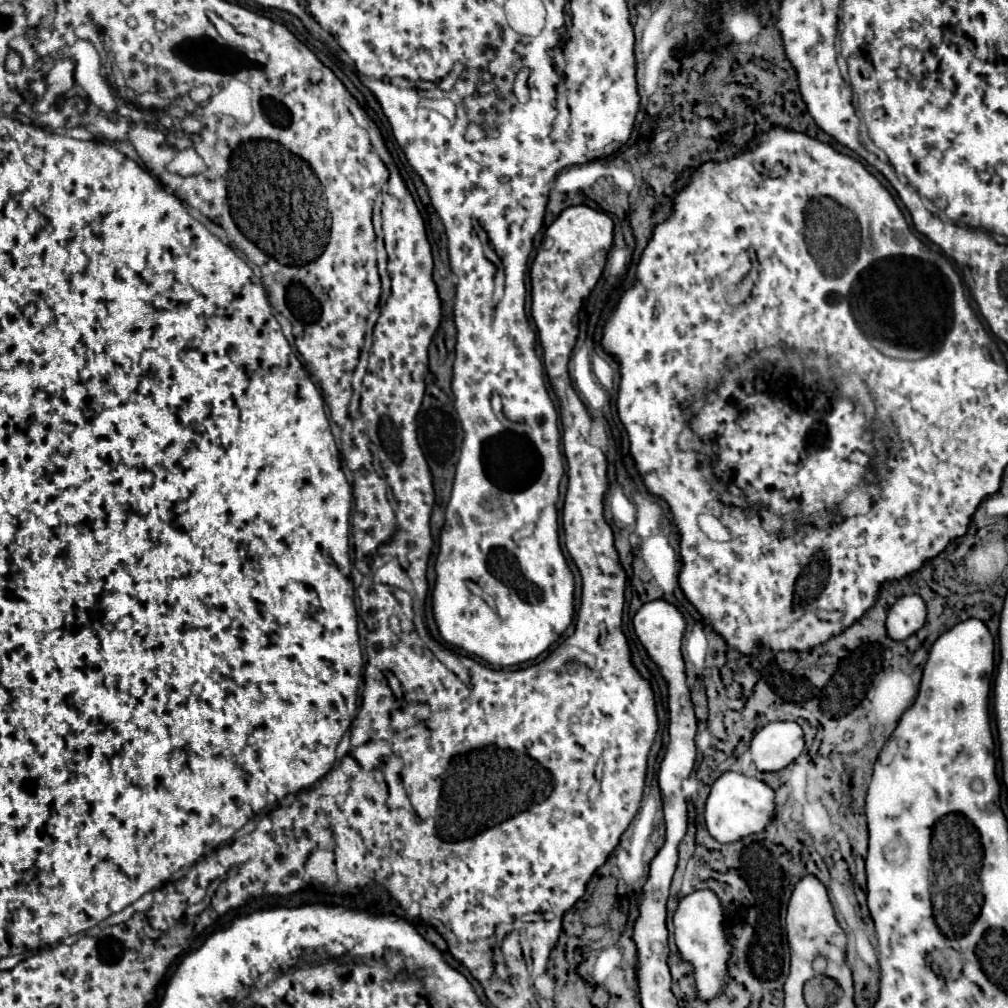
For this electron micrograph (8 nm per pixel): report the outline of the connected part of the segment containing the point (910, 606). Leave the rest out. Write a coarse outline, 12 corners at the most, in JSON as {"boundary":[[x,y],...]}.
{"boundary":[[918,595],[898,597],[888,609],[886,631],[902,641],[926,621]]}

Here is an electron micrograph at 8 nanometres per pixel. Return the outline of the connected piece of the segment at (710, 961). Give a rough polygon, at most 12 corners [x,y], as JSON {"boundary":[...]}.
{"boundary":[[694,891],[674,913],[682,959],[698,997],[726,985],[730,945],[712,891]]}

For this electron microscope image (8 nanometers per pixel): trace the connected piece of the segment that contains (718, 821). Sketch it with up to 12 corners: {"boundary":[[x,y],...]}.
{"boundary":[[728,771],[706,801],[718,843],[764,831],[774,789]]}

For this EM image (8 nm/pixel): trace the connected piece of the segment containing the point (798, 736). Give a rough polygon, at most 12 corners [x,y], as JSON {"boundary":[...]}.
{"boundary":[[772,721],[752,739],[758,771],[778,771],[804,749],[802,727]]}

